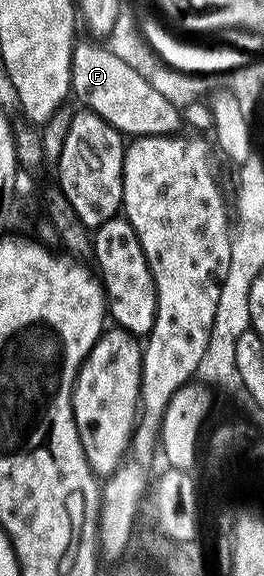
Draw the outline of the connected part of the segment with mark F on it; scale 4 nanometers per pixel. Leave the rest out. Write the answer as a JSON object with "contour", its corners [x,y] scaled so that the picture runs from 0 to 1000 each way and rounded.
{"contour":[[[314,71],[288,73],[284,83],[277,85],[277,95],[269,99],[269,165],[280,170],[299,170],[318,188],[333,193],[348,193],[352,196],[367,196],[367,203],[383,203],[413,215],[428,224],[443,224],[451,233],[470,238],[523,238],[530,234],[663,234],[674,229],[674,220],[697,219],[697,205],[686,198],[686,193],[659,186],[655,179],[636,174],[636,170],[621,170],[621,167],[606,161],[595,161],[591,155],[580,155],[580,148],[568,146],[561,132],[545,128],[530,118],[511,116],[504,113],[481,113],[473,106],[458,106],[458,102],[436,97],[417,82],[394,78],[375,71],[345,71],[360,75],[314,75]]]}

